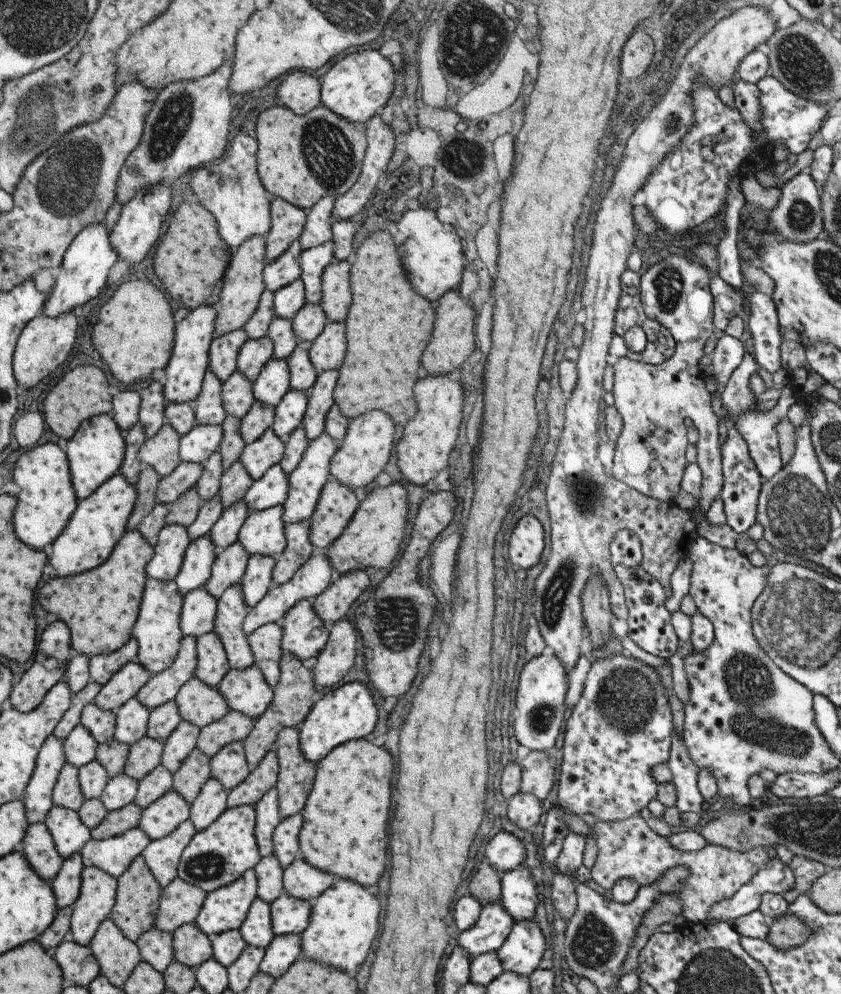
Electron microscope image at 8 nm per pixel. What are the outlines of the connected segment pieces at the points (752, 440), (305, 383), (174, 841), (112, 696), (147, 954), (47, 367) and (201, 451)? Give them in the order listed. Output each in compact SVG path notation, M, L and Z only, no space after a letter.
M786 384L780 388L780 397L769 412L755 413L754 410L761 406L756 404L751 411L738 416L731 425L745 440L763 481L769 480L783 466L774 425L786 416L787 409L795 402L791 387Z
M298 341L291 354L285 359L287 370L289 370L289 389L291 390L301 390L307 393L315 382L317 373L307 358L309 346L311 346L309 341Z
M187 818L173 832L167 836L153 839L142 850L141 856L161 888L177 877L181 851L195 833L196 828Z
M137 662L124 664L105 684L102 684L93 703L103 710L116 711L126 700L137 694L151 675Z
M153 926L137 937L134 942L143 961L150 964L157 972L162 973L174 960L172 933Z
M40 311L35 320L31 320L31 328L23 332L23 340L19 340L19 352L15 352L15 380L19 380L21 391L43 384L45 376L51 376L51 373L56 371L55 368L58 369L73 348L76 328L77 320L73 312L50 318L43 316Z
M195 425L179 438L177 452L180 462L202 465L218 450L221 436L221 425Z

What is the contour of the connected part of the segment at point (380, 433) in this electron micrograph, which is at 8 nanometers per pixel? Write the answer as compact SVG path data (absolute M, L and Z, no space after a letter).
M373 410L363 416L349 419L343 440L339 442L335 454L329 460L329 477L350 489L363 488L382 472L394 449L393 432L395 428L385 412Z

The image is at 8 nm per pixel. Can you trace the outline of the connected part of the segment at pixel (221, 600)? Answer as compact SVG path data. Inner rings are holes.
M239 584L228 586L216 600L213 631L222 642L231 669L244 669L254 664L253 653L242 629L248 608Z

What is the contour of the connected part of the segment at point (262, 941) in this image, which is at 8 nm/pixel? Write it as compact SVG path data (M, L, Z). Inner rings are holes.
M256 896L238 931L247 945L265 949L274 937L270 926L270 906Z

